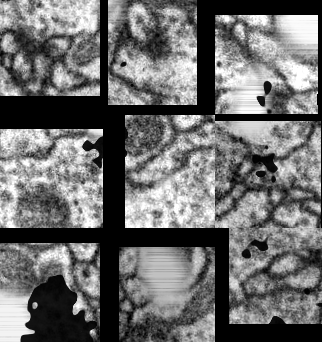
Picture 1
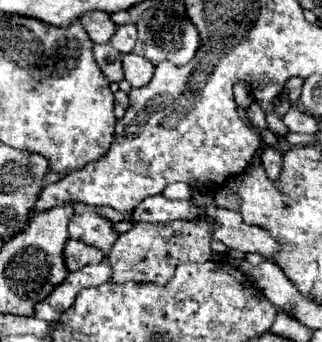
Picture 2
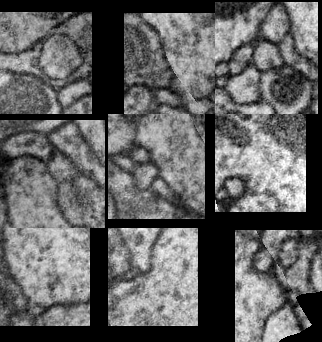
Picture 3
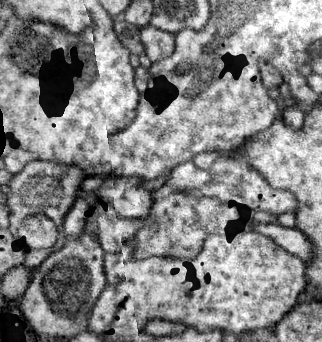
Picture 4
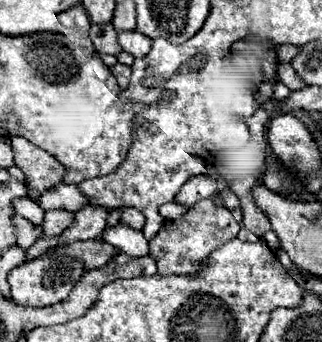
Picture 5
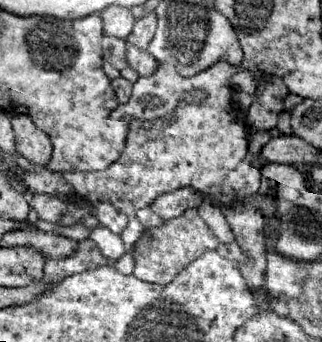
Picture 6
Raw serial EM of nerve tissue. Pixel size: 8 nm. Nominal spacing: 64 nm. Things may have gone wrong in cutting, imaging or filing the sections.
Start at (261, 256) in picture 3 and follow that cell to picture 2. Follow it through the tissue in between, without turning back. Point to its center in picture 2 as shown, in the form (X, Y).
(272, 160)

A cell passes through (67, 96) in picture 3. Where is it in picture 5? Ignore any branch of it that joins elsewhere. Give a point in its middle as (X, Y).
(184, 100)

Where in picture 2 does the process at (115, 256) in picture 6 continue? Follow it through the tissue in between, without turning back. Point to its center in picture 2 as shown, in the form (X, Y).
(93, 229)

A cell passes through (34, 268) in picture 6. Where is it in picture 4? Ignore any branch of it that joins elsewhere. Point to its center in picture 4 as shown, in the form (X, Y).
(61, 293)

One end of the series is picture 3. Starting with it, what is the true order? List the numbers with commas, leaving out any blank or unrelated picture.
3, 4, 2, 1, 5, 6

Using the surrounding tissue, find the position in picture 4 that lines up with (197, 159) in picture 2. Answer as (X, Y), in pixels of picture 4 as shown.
(219, 127)

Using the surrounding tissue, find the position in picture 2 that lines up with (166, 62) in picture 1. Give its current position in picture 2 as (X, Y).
(300, 211)

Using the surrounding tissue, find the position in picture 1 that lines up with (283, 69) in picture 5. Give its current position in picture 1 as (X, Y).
(46, 63)

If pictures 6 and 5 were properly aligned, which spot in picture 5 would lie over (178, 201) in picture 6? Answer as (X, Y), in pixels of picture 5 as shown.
(190, 189)

